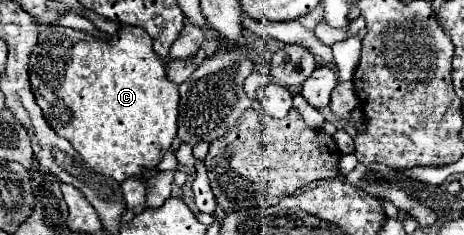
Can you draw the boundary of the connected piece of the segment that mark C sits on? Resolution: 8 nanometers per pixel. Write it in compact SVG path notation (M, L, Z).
M42 26L38 30L38 44L32 50L32 58L28 62L28 76L30 76L30 86L32 94L36 98L36 104L42 108L42 114L52 130L66 138L74 150L82 156L82 160L92 166L98 174L108 176L116 182L124 182L126 178L142 178L146 170L156 170L162 156L170 148L174 136L176 136L176 116L178 116L178 84L170 82L166 78L166 62L152 50L152 38L148 36L146 30L136 28L136 26L120 26L120 32L112 36L112 40L98 40L86 32L74 30L74 28L64 28L64 26Z

